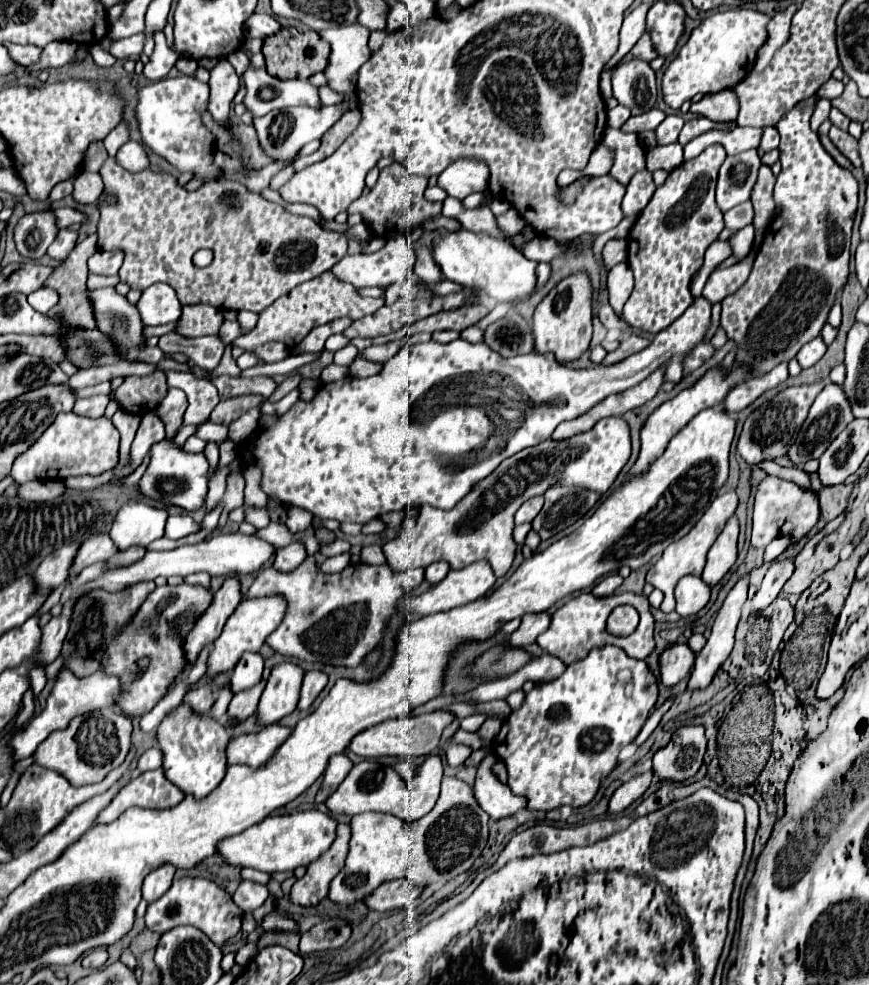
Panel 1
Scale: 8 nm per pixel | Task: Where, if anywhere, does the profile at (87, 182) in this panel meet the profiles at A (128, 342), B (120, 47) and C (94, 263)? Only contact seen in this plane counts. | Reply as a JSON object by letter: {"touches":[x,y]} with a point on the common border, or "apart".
{"A":"apart","B":"apart","C":"apart"}

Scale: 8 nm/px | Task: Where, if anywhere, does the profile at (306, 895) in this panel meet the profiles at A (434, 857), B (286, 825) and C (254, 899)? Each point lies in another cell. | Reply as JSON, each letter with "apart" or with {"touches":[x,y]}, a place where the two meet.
{"A":{"touches":[344,860]},"B":{"touches":[326,848]},"C":"apart"}

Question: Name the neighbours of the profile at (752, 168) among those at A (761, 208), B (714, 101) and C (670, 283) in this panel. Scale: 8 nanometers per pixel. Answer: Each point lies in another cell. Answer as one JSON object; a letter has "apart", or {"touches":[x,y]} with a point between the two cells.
{"A":{"touches":[755,182]},"B":"apart","C":{"touches":[716,185]}}

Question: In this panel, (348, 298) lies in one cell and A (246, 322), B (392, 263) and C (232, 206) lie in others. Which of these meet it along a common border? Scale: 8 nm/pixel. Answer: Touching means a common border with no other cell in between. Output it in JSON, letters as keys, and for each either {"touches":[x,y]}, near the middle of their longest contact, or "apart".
{"A":{"touches":[254,326]},"B":{"touches":[343,280]},"C":{"touches":[293,288]}}

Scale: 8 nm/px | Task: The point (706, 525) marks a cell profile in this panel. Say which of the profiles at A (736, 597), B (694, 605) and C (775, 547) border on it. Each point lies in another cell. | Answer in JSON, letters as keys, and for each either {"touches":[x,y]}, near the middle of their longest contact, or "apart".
{"A":"apart","B":{"touches":[677,583]},"C":"apart"}

